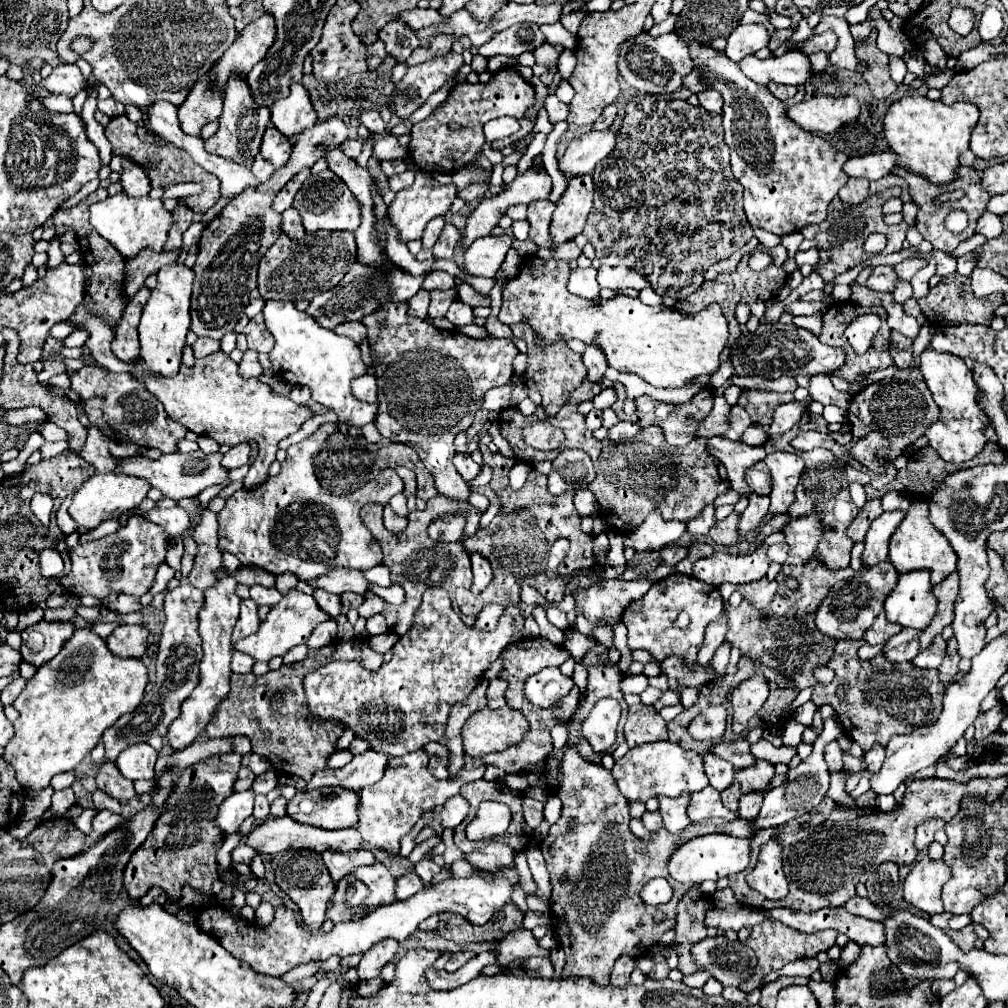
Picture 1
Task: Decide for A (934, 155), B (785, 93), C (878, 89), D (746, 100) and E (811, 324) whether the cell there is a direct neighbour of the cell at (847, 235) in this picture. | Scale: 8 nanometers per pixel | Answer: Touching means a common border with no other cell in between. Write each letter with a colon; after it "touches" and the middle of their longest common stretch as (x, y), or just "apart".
A: apart
B: apart
C: apart
D: touches (823, 219)
E: apart

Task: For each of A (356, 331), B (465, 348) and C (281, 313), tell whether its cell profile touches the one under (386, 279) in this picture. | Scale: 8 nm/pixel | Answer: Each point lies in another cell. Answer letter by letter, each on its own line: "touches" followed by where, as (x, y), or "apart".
A: touches (346, 321)
B: touches (394, 302)
C: touches (316, 321)

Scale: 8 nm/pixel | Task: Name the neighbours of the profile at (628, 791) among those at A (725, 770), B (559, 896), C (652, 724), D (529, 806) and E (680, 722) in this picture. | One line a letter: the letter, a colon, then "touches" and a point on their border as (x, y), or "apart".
A: touches (704, 770)
B: touches (618, 788)
C: touches (648, 742)
D: apart
E: touches (683, 746)

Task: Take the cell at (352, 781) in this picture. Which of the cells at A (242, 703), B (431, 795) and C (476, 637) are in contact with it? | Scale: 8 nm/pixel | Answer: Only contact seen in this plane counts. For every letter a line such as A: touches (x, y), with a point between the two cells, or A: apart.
A: touches (315, 771)
B: touches (380, 778)
C: touches (381, 751)

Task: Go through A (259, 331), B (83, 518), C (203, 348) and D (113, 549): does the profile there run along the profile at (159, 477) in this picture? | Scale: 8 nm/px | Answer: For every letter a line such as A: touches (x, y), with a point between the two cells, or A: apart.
A: apart
B: touches (137, 476)
C: apart
D: apart

